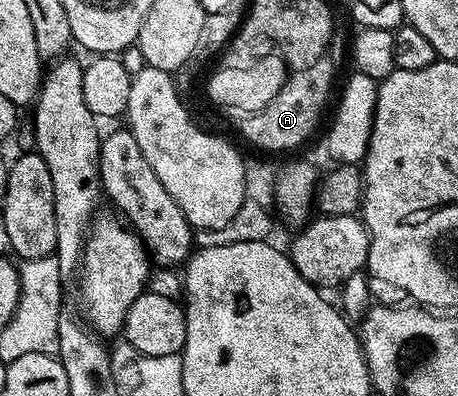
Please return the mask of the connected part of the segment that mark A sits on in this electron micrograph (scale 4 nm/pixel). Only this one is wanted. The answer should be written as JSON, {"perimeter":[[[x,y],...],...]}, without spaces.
{"perimeter":[[[332,56],[315,59],[311,67],[294,69],[279,87],[279,95],[254,113],[244,114],[237,129],[257,149],[266,149],[269,153],[281,153],[284,149],[297,149],[317,129],[321,121],[321,112],[329,101],[329,92],[333,89]]]}

